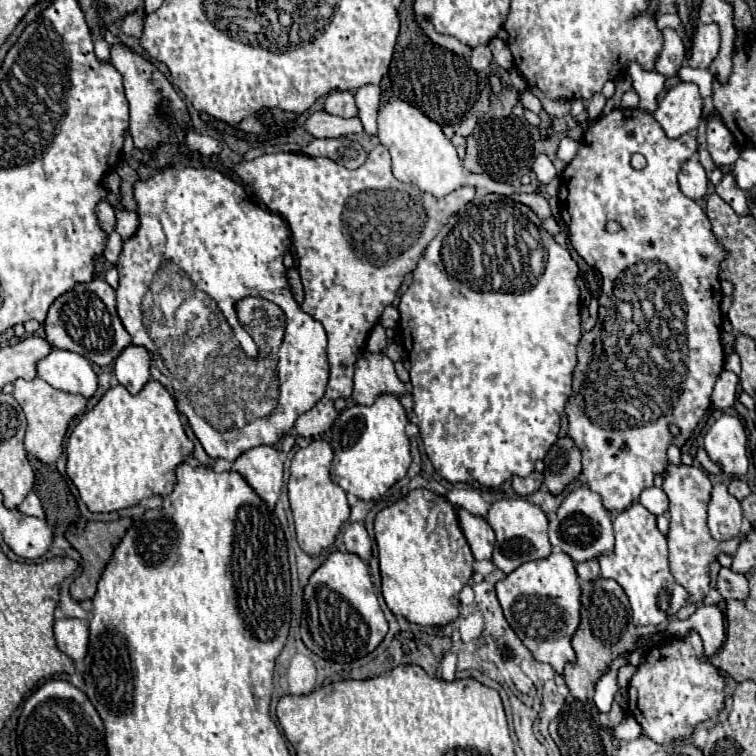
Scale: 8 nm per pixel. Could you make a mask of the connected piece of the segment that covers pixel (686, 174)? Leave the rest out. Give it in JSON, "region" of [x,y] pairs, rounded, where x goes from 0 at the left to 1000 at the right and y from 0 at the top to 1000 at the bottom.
{"region":[[[910,212],[899,230],[897,230],[897,241],[899,241],[899,251],[905,259],[915,262],[915,265],[926,265],[934,257],[934,246],[937,246],[937,235],[931,230],[931,222],[923,212]]]}

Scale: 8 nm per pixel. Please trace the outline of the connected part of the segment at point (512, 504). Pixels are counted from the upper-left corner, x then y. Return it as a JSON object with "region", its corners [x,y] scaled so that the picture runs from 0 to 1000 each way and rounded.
{"region":[[[693,659],[656,661],[648,669],[646,680],[643,680],[643,690],[651,696],[651,701],[656,706],[651,743],[667,759],[683,754],[693,743],[722,738],[728,733],[728,728],[730,728],[730,722],[725,717],[725,706],[722,706],[722,698],[725,698],[722,680],[709,667],[704,667],[704,664],[693,661]]]}

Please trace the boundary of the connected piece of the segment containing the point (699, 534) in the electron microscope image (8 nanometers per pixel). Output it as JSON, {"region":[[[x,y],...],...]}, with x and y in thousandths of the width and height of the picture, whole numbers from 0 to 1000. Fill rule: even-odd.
{"region":[[[881,614],[878,624],[878,640],[876,648],[881,651],[886,661],[886,704],[884,704],[884,725],[886,725],[886,754],[897,772],[902,772],[910,783],[913,799],[926,796],[937,786],[937,746],[947,741],[950,733],[971,733],[976,720],[981,717],[984,706],[979,712],[963,714],[963,717],[947,717],[939,712],[939,704],[934,698],[934,669],[939,664],[942,640],[934,627],[929,627],[926,619],[918,616],[894,616]]]}

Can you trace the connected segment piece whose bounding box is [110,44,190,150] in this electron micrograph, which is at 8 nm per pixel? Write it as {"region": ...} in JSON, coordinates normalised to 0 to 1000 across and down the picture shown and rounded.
{"region":[[[151,58],[146,63],[146,71],[148,71],[146,82],[164,103],[167,132],[172,140],[172,177],[177,183],[177,193],[198,198],[214,188],[241,188],[243,169],[251,156],[246,148],[246,138],[241,135],[230,114],[222,108],[222,103],[201,82],[185,77],[180,69],[169,66],[167,61]]]}

